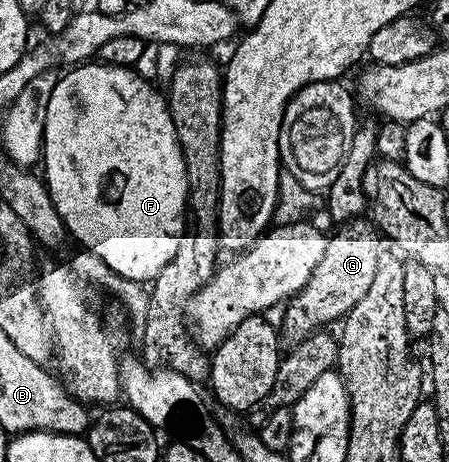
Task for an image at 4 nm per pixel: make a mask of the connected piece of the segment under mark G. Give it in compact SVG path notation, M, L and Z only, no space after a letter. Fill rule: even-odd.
M358 216L342 222L338 229L332 238L330 236L326 240L324 257L317 263L309 282L284 306L279 328L280 340L284 346L296 345L309 334L330 326L327 324L342 320L361 301L373 283L383 258L383 241L376 226L368 218L365 220L365 217Z

